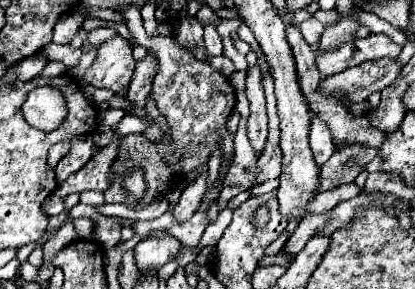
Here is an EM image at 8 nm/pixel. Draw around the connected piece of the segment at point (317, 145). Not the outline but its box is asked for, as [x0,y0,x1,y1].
[310,117,334,167]

